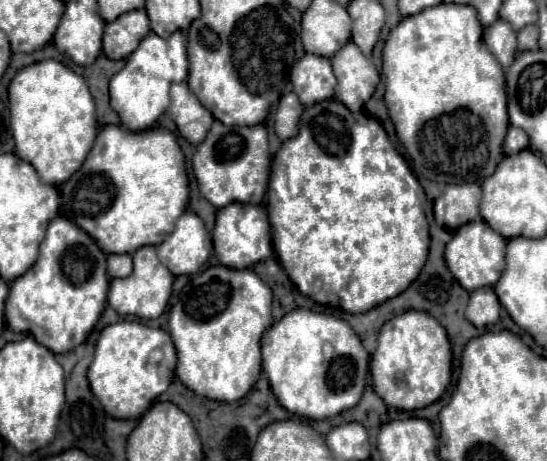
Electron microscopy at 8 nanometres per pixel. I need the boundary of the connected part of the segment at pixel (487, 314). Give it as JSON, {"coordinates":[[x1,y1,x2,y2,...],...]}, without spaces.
{"coordinates":[[479,288,471,292,471,300,465,310,465,318,473,326,483,328,483,326,495,324,499,320,499,312,501,312,501,304,493,288]]}

